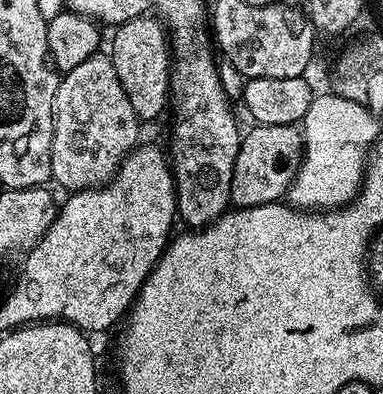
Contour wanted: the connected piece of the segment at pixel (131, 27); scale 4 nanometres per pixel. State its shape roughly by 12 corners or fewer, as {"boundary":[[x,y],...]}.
{"boundary":[[156,16],[115,27],[110,57],[137,118],[170,102],[170,39]]}

